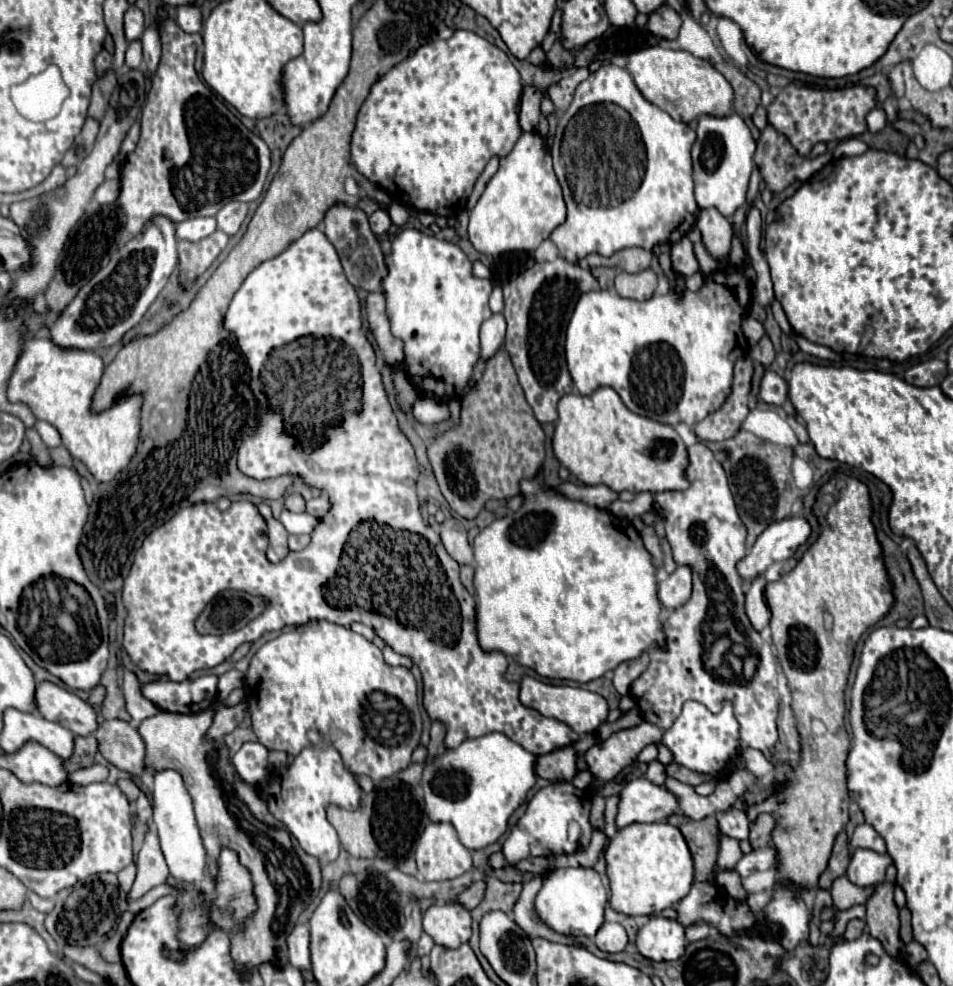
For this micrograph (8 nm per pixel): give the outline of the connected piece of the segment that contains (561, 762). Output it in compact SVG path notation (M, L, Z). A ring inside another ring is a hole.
M569 745L537 757L537 775L549 781L571 781L575 773L575 763L581 755Z

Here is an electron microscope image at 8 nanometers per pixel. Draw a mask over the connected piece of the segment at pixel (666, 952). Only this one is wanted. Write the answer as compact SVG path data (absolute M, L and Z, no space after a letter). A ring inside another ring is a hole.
M651 917L641 925L635 941L639 953L653 961L675 961L687 945L685 927L677 919Z

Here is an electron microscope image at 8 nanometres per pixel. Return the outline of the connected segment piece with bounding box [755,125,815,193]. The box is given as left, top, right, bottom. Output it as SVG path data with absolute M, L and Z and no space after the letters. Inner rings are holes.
M771 125L761 131L761 139L757 141L755 163L765 179L765 183L773 189L773 193L781 193L795 179L807 181L815 169L809 159L803 159L785 135L777 133Z

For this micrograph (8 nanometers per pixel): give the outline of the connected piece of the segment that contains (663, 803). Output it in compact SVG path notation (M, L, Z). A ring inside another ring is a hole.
M647 777L625 783L619 793L615 825L627 827L631 823L665 821L677 809L677 799L671 791L653 785Z

